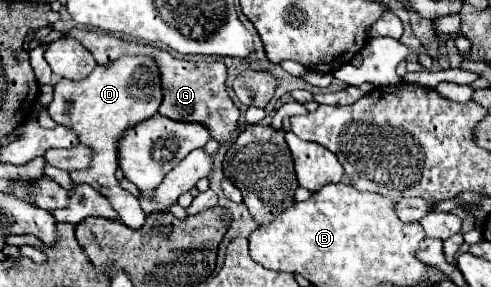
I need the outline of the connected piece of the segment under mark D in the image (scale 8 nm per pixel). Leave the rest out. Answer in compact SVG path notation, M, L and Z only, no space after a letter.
M137 55L137 57L121 57L105 67L97 65L95 71L81 81L63 79L61 83L55 85L55 97L49 105L49 117L73 129L79 135L79 141L89 145L93 151L91 165L83 171L71 173L73 183L77 185L87 183L93 189L97 189L115 207L119 219L131 229L139 229L145 223L145 213L139 205L139 199L127 193L115 177L115 169L119 167L117 147L119 139L123 137L123 131L133 129L139 121L151 119L157 113L161 101L163 101L163 89L161 89L161 75L157 61L147 55Z

